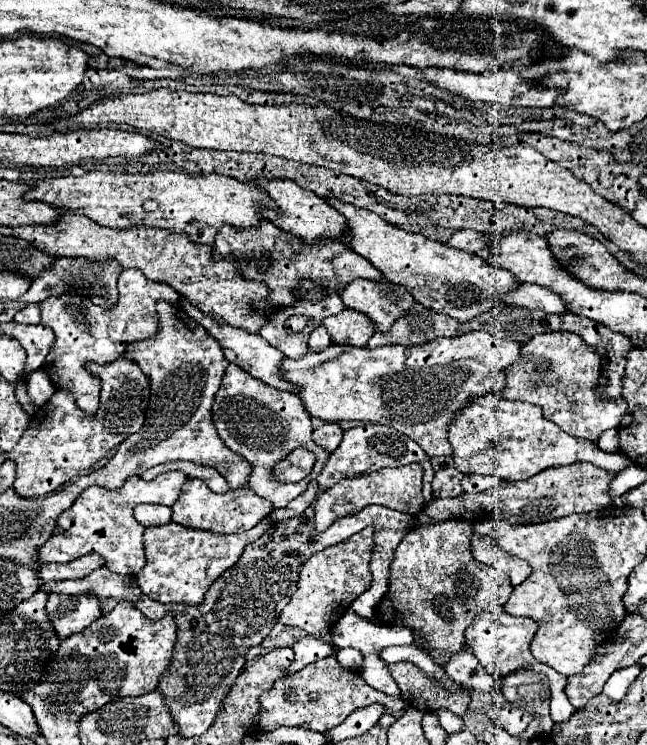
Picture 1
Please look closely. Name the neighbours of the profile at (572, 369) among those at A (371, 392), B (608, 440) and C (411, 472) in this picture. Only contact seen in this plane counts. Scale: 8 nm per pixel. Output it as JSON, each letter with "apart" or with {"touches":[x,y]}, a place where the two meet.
{"A":{"touches":[510,366]},"B":{"touches":[604,431]},"C":"apart"}

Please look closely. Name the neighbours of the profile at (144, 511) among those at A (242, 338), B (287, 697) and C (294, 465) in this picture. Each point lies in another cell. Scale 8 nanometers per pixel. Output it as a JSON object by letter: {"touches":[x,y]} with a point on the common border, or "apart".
{"A":"apart","B":"apart","C":"apart"}

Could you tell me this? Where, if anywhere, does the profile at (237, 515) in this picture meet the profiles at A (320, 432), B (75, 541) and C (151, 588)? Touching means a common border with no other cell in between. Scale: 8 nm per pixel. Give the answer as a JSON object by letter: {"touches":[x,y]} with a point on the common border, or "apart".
{"A":"apart","B":{"touches":[180,494]},"C":{"touches":[219,532]}}

